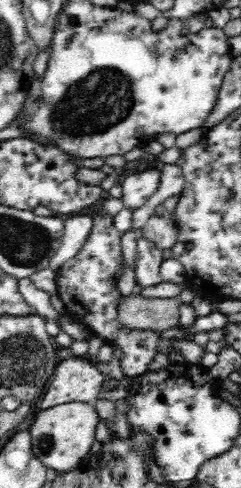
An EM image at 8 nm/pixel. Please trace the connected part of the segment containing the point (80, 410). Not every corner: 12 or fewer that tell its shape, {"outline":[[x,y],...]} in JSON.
{"outline":[[93,403],[38,409],[34,455],[57,472],[86,460],[99,420]]}

